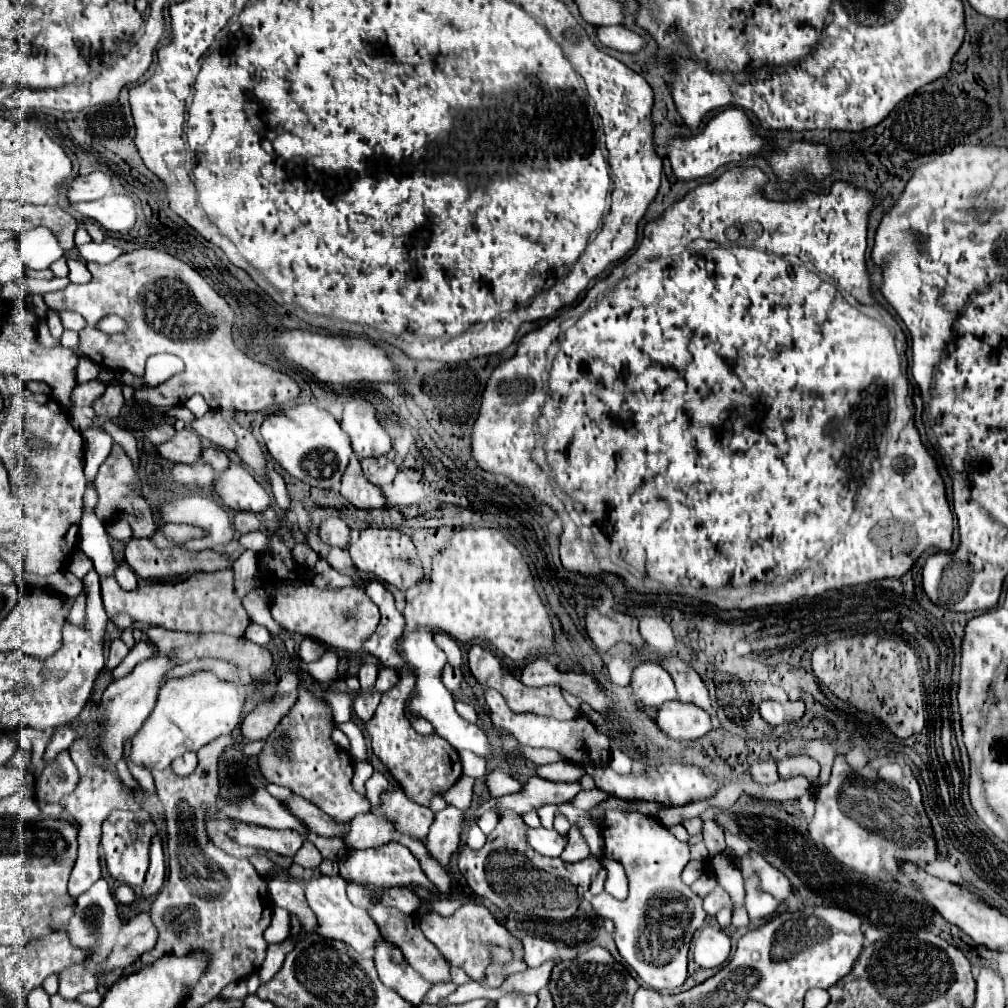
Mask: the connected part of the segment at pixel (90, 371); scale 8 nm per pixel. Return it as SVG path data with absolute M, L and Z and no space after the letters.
M81 357L76 366L76 381L82 383L95 380L100 370L100 366L87 357Z

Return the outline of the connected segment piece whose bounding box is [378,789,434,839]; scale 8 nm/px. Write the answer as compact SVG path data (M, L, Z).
M402 789L386 793L382 801L384 805L378 815L392 819L400 833L410 833L416 839L424 839L428 835L428 829L434 821L434 813L430 811L430 807L410 801Z

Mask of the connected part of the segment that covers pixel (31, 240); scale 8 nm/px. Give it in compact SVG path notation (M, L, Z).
M34 227L18 237L20 257L28 269L48 269L64 255L58 239L46 227Z

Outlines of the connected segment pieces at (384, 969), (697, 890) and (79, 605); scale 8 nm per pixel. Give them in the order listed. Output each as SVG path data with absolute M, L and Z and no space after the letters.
M384 941L382 945L378 945L374 949L374 953L376 953L374 961L376 961L376 969L378 969L378 975L380 975L380 981L384 985L392 987L402 999L420 1005L424 995L430 989L430 983L420 973L414 973L414 969L408 963L406 965L396 965L390 959L390 949L392 947L396 947L396 945Z
M704 872L701 877L691 885L691 889L696 895L704 899L717 886L718 883L717 880L715 880L714 875L707 875L706 872Z
M76 599L76 601L74 601L74 605L72 605L72 609L68 611L68 617L66 617L66 621L68 621L68 623L72 623L72 625L78 625L78 627L82 627L82 625L84 625L84 621L86 621L86 617L84 617L84 611L86 611L84 599Z

